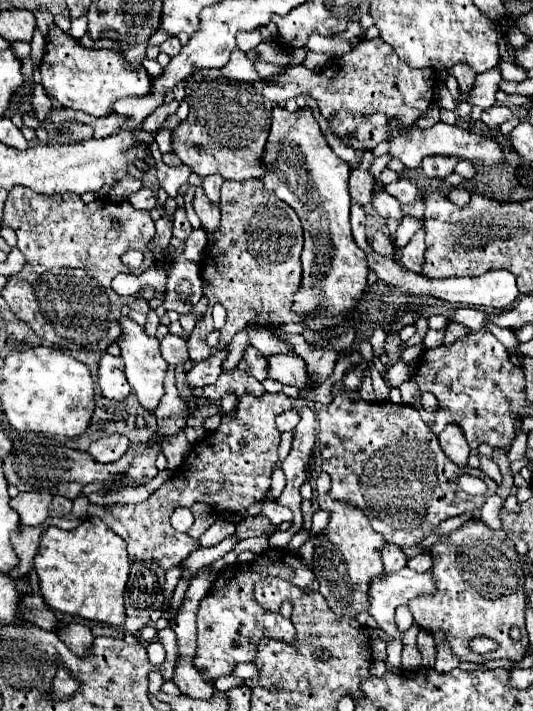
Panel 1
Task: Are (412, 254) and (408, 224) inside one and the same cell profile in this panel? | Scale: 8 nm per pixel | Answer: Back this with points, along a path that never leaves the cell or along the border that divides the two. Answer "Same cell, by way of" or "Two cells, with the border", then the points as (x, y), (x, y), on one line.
Two cells, with the border (399, 251), (414, 238), (417, 231), (424, 228)

